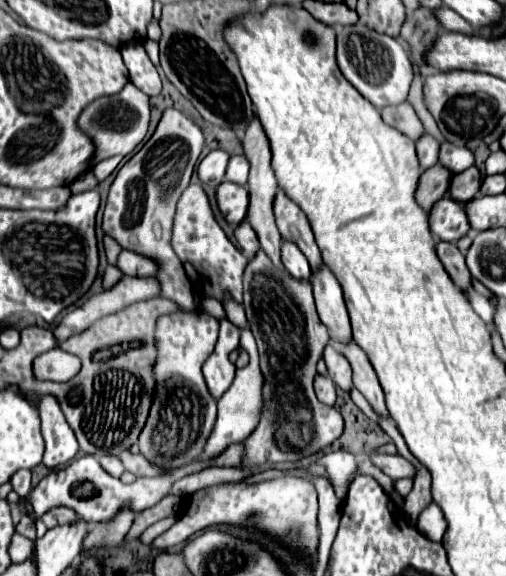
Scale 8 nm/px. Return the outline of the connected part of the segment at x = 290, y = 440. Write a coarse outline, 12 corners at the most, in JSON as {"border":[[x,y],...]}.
{"border":[[260,249],[244,309],[264,409],[248,467],[296,463],[344,433],[314,395],[330,341],[312,285]]}

